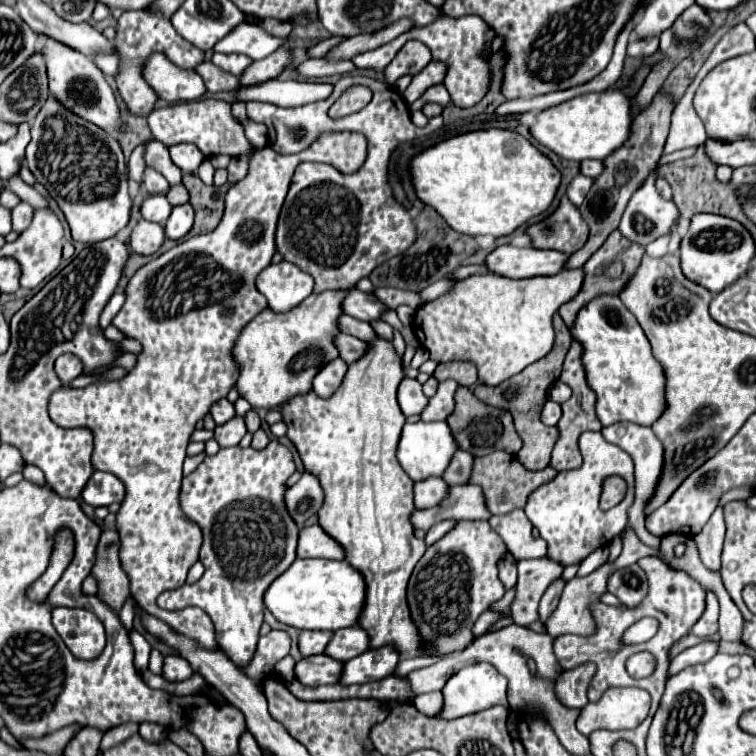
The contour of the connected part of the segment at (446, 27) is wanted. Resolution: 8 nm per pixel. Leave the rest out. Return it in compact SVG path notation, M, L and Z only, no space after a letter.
M442 15L440 19L436 19L434 23L422 27L422 29L410 29L374 51L360 53L358 57L354 57L354 65L360 69L372 67L376 71L382 71L394 59L394 55L400 51L400 47L406 41L418 39L432 51L432 61L440 61L446 65L446 75L444 75L442 83L448 89L454 105L456 107L474 107L484 99L484 95L490 89L492 73L490 73L488 57L490 57L490 45L494 41L494 37L496 37L494 29L488 27L485 22L482 23L479 16L464 15L464 17L454 19L454 17Z

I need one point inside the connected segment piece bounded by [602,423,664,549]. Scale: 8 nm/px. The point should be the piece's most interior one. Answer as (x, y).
(639, 442)

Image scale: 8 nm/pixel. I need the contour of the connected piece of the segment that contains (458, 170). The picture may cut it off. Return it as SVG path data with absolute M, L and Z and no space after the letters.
M486 129L456 135L424 153L410 165L416 195L434 207L448 225L466 235L504 237L544 213L560 187L562 173L528 139L516 131Z

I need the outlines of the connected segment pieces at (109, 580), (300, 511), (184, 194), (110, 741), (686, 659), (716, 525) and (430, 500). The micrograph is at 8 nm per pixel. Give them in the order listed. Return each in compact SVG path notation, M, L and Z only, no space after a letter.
M116 529L102 533L92 575L98 579L98 597L102 597L112 609L120 611L130 595L130 581L120 563L120 535Z
M304 473L302 479L286 491L286 505L298 527L304 525L306 519L316 515L324 505L324 491L316 475Z
M180 183L180 185L174 185L174 187L170 187L170 191L168 191L168 201L170 201L170 205L184 205L184 203L188 203L190 201L190 193L186 191L186 187Z
M124 723L124 725L112 729L107 731L102 738L99 748L102 752L126 741L126 739L130 739L132 735L136 735L138 733L138 723Z
M702 641L702 643L698 643L698 645L694 645L694 647L684 649L682 653L678 653L678 655L672 659L672 663L670 663L670 675L682 671L682 669L688 667L688 665L710 661L710 659L718 653L718 645L720 645L718 641Z
M720 505L706 527L694 535L694 543L700 553L700 561L708 569L720 569L720 555L722 555L722 543L724 543L724 533L726 533L726 521L724 521L724 507Z
M432 477L420 483L414 483L414 505L416 509L432 509L436 505L440 505L446 495L448 495L450 485L440 479L440 477Z

